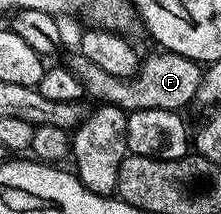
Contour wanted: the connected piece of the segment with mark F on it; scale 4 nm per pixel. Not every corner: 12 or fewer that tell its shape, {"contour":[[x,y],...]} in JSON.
{"contour":[[165,51],[131,78],[75,52],[68,68],[91,102],[127,115],[185,110],[203,66]]}

